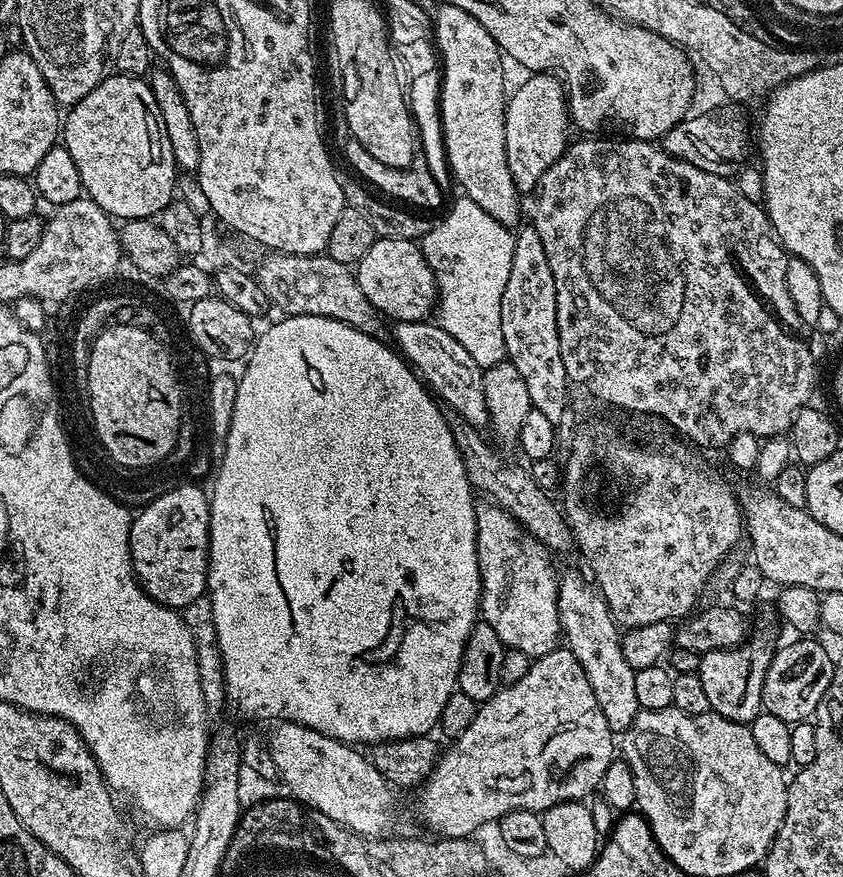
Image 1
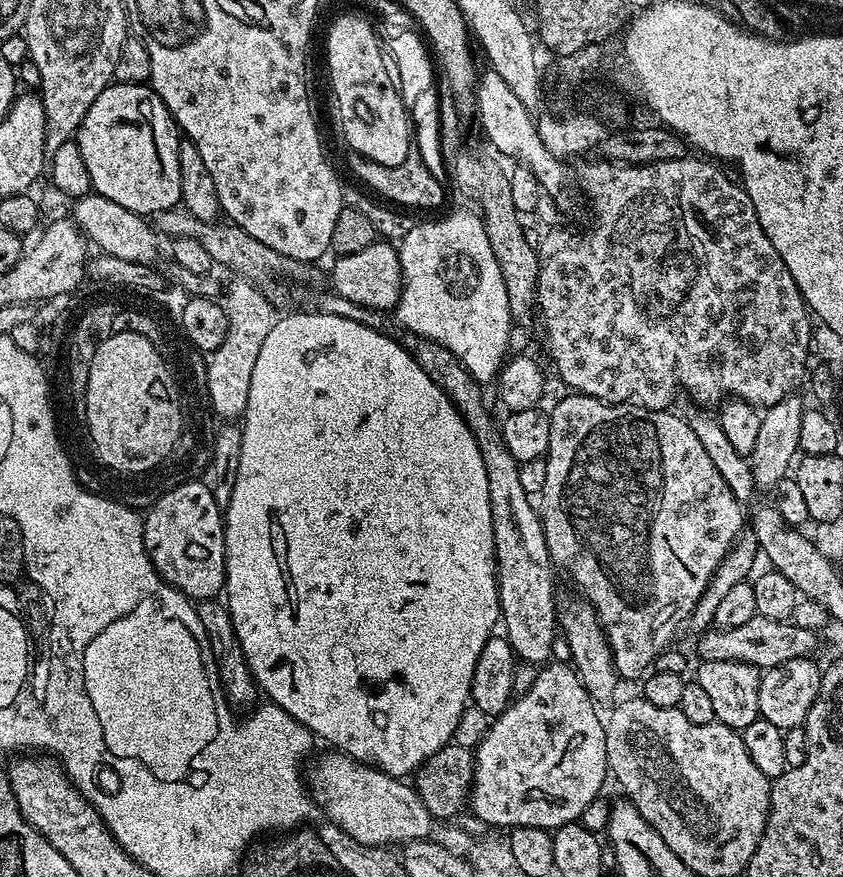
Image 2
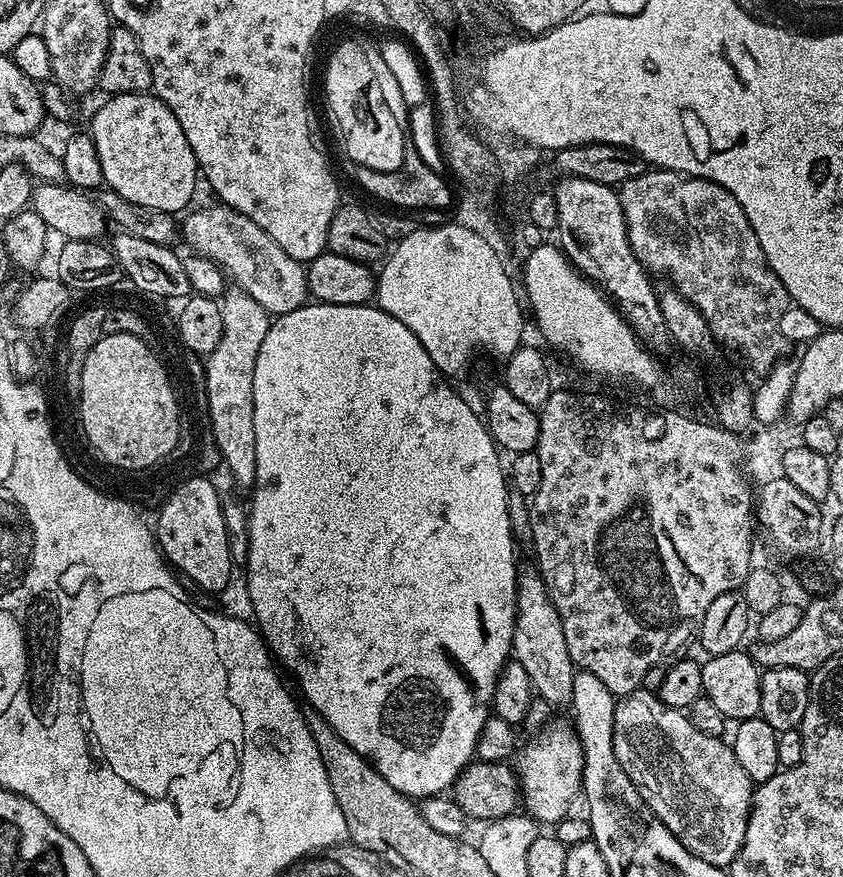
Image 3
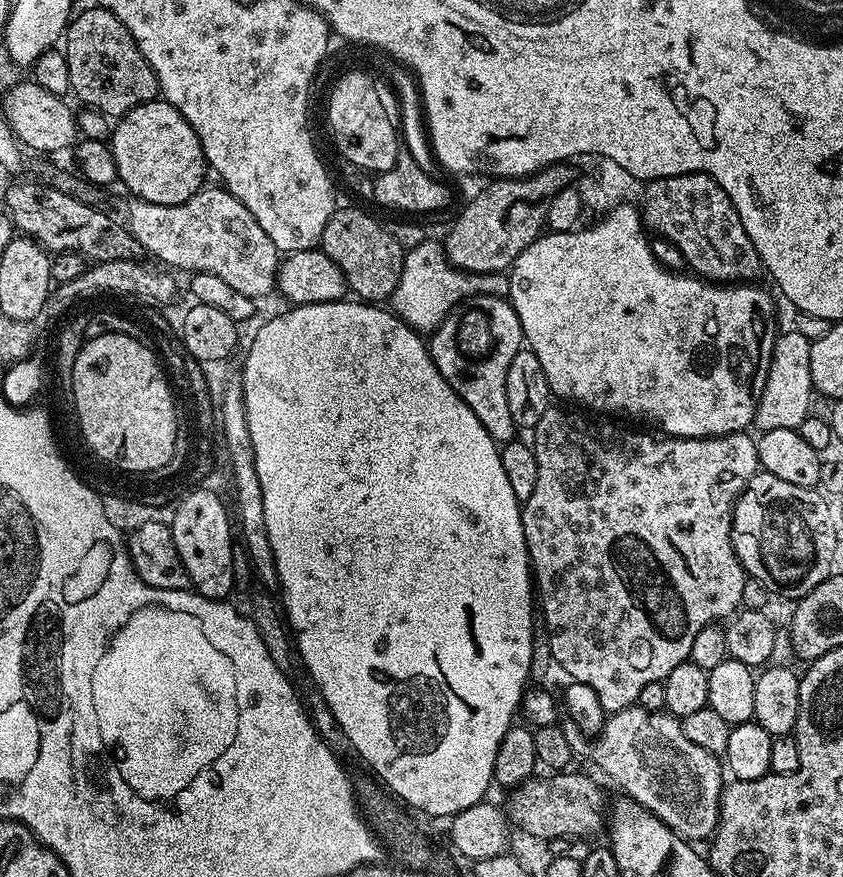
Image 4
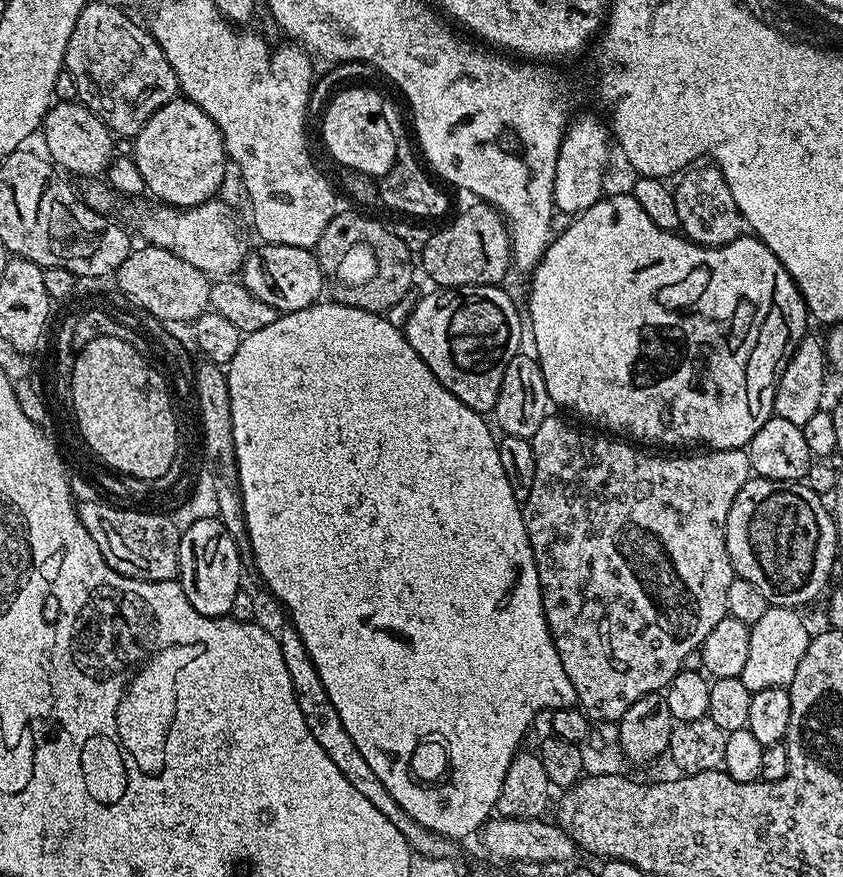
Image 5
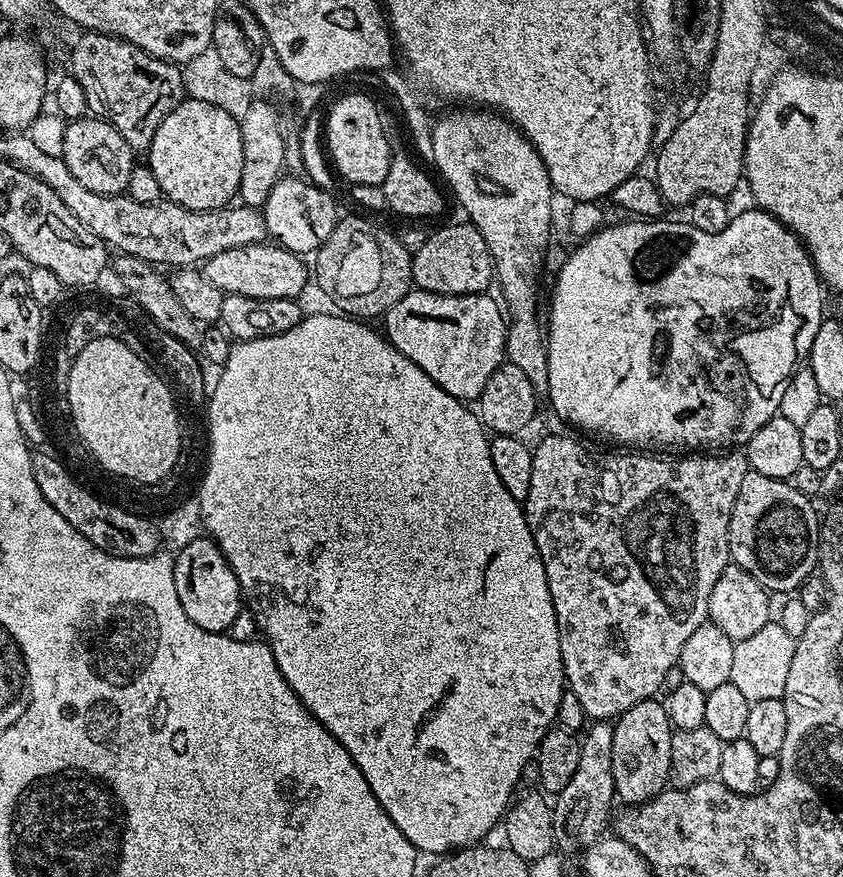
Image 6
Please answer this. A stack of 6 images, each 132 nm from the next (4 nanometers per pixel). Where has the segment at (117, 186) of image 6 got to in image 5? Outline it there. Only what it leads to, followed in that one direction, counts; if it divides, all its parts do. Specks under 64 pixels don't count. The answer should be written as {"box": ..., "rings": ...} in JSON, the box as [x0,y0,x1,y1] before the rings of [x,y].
{"box":[43,102,114,178],"rings":[[[79,102],[53,103],[44,116],[43,136],[51,163],[55,164],[57,169],[65,173],[73,172],[74,175],[80,176],[79,178],[99,177],[107,169],[114,155],[113,133],[108,131],[107,126],[90,109]]]}

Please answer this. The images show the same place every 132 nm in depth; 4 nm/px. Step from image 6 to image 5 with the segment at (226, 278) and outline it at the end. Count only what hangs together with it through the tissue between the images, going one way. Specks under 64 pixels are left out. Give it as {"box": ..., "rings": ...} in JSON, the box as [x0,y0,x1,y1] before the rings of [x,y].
{"box":[238,243,326,314],"rings":[[[261,243],[259,247],[260,256],[256,250],[249,251],[238,272],[239,279],[246,286],[246,290],[250,290],[250,294],[260,296],[262,302],[274,306],[280,314],[309,308],[321,299],[326,285],[315,251],[281,244]]]}

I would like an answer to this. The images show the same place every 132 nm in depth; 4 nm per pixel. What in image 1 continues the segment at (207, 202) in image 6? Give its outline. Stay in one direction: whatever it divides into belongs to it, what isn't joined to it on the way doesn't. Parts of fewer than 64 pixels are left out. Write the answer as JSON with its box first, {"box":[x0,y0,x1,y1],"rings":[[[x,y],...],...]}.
{"box":[62,75,178,221],"rings":[[[107,75],[77,104],[67,109],[62,120],[62,147],[70,150],[74,166],[78,166],[80,187],[109,216],[117,221],[146,220],[155,217],[174,198],[178,188],[175,164],[158,103],[147,79],[139,76]]]}

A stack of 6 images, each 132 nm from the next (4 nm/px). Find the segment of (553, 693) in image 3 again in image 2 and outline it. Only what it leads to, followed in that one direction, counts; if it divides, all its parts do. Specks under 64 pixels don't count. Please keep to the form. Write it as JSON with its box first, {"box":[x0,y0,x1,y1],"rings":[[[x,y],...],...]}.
{"box":[408,337,558,665],"rings":[[[411,337],[408,342],[408,348],[411,352],[412,356],[416,361],[419,362],[419,365],[422,366],[424,370],[433,378],[436,385],[438,385],[443,391],[447,394],[449,398],[451,398],[452,403],[456,405],[456,408],[459,409],[462,417],[467,422],[467,424],[471,428],[471,432],[475,436],[475,440],[478,442],[479,449],[482,450],[482,460],[483,465],[486,466],[486,474],[487,481],[489,483],[489,491],[490,491],[490,508],[491,508],[491,521],[494,523],[494,542],[495,542],[495,554],[496,554],[496,571],[497,571],[497,584],[499,586],[499,598],[500,598],[500,610],[501,610],[501,619],[502,626],[504,624],[506,630],[504,630],[506,638],[510,641],[513,652],[516,653],[517,657],[521,661],[533,662],[535,665],[541,665],[547,663],[553,656],[552,654],[552,646],[554,644],[554,636],[558,634],[558,599],[556,600],[556,594],[554,592],[554,565],[552,559],[549,557],[549,547],[546,546],[546,538],[544,527],[541,524],[539,511],[537,507],[530,502],[531,497],[528,492],[526,492],[522,487],[522,482],[519,481],[519,464],[514,459],[513,455],[506,449],[506,444],[504,440],[501,438],[500,429],[497,426],[496,422],[493,422],[487,408],[484,406],[484,396],[482,392],[484,392],[483,387],[477,383],[476,379],[468,372],[466,369],[461,366],[460,363],[457,362],[457,359],[451,354],[450,350],[446,350],[444,346],[439,346],[433,340],[422,339],[420,337]]]}

